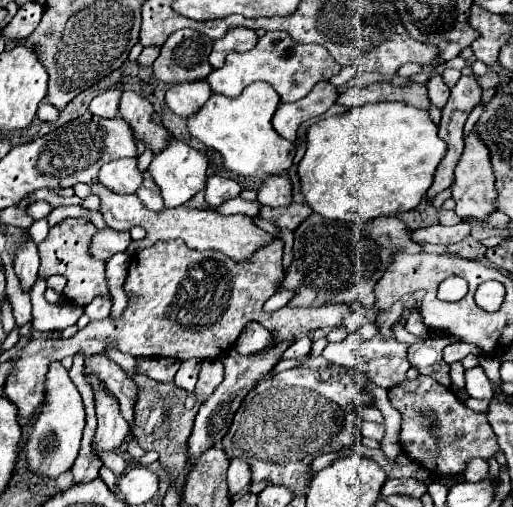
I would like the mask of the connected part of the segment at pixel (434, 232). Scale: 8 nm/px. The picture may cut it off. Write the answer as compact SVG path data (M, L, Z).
M460 222L456 226L426 226L426 228L418 228L412 232L412 240L422 244L422 242L430 242L430 244L456 244L460 240L464 240L466 236L470 236L470 224Z

